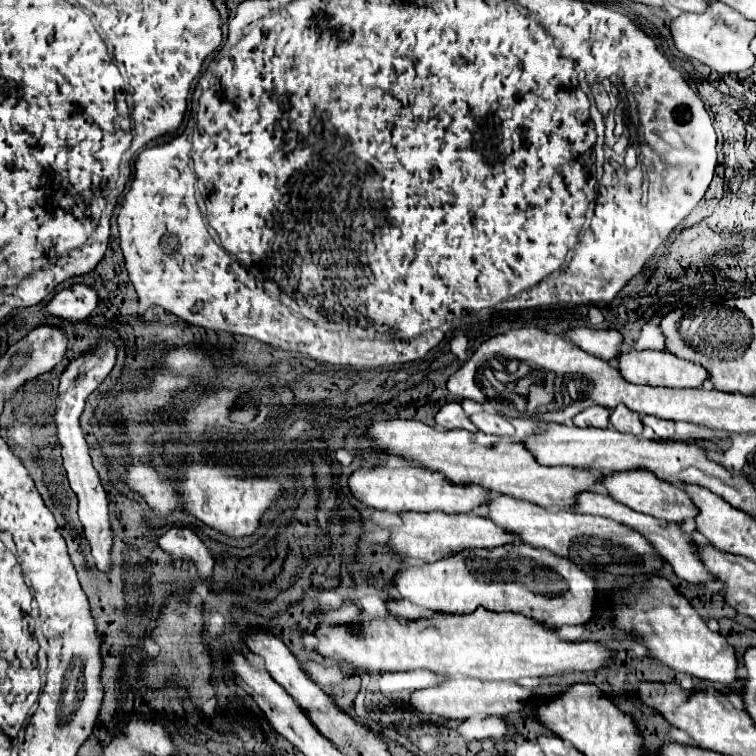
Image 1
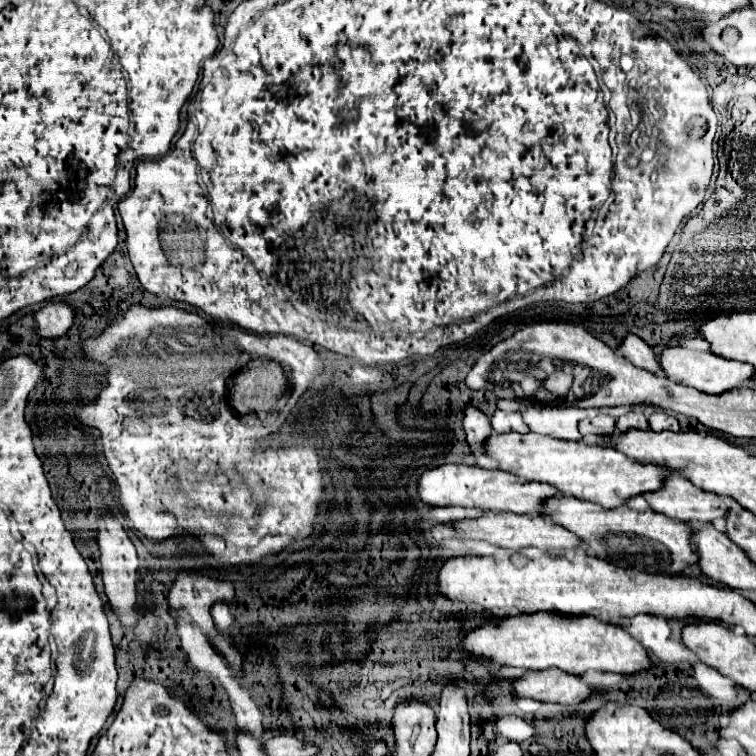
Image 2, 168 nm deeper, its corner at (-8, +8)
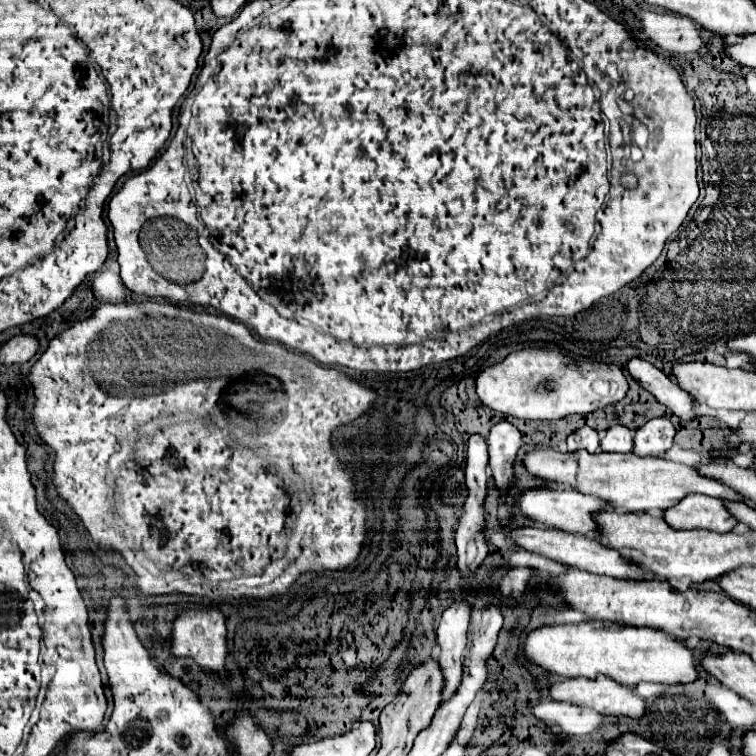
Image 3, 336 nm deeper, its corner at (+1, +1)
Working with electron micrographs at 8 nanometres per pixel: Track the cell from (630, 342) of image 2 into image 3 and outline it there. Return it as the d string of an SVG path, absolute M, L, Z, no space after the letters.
M632 357L626 363L626 369L636 379L636 383L640 383L646 391L650 391L660 403L670 407L678 417L686 421L694 417L692 397L686 391L682 391L676 383L672 383L670 377L660 369L656 369L652 363L640 357Z

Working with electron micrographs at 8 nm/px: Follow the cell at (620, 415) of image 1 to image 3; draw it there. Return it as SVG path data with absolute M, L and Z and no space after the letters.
M612 425L602 441L600 441L602 451L620 451L620 453L630 453L634 447L634 431L624 427L624 425Z

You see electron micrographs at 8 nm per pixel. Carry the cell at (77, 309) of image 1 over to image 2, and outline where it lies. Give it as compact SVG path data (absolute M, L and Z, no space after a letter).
M53 302L49 306L43 306L39 312L35 312L35 332L41 338L59 338L63 336L71 324L73 324L73 310L67 304Z

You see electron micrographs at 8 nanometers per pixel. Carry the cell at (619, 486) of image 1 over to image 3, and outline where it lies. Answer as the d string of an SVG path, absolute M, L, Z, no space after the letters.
M700 493L686 495L676 507L668 507L664 521L672 529L708 529L716 533L728 533L736 525L720 499Z

